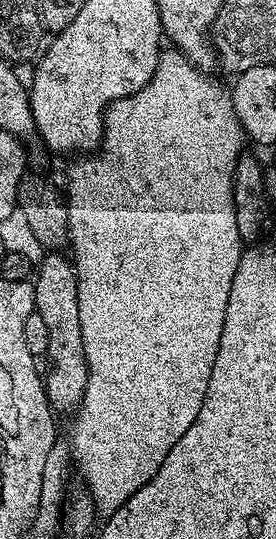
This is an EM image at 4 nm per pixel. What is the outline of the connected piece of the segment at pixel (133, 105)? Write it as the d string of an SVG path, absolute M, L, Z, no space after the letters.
M175 48L161 49L160 59L156 65L156 71L153 76L140 90L134 91L124 98L118 98L110 103L107 112L104 114L104 136L100 140L98 149L91 156L80 156L75 159L76 163L68 170L68 190L66 189L66 201L68 204L68 236L70 239L70 261L76 267L76 275L78 276L78 320L82 328L82 348L84 349L85 362L88 365L88 379L85 382L85 392L82 400L74 411L76 419L72 422L72 458L76 461L76 466L80 469L80 474L84 477L84 482L88 485L87 493L92 499L92 504L96 509L97 515L107 516L114 513L118 508L122 508L122 504L126 504L126 500L130 496L134 496L134 492L138 492L138 488L145 486L154 476L154 472L158 472L158 468L162 468L162 464L166 460L166 456L170 452L170 448L174 448L174 444L186 432L186 428L190 428L190 424L194 424L194 420L198 416L198 412L204 403L206 396L206 388L210 384L210 372L214 368L214 356L218 356L218 340L222 340L222 324L226 320L226 304L230 300L230 284L234 284L234 272L238 272L238 260L242 253L242 241L239 236L237 221L235 219L235 202L232 195L232 173L236 167L236 163L242 157L244 142L246 143L246 135L244 129L240 127L238 116L232 107L232 95L227 89L224 90L216 82L211 82L207 73L201 72L188 62L188 57L182 51Z

